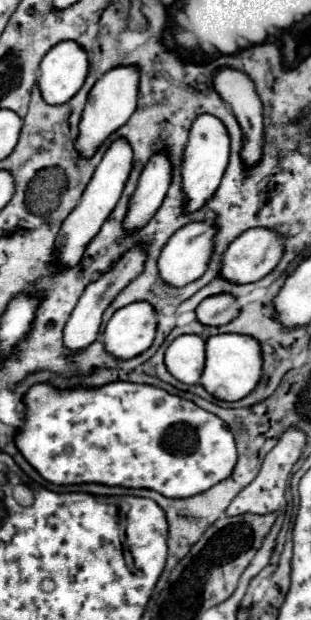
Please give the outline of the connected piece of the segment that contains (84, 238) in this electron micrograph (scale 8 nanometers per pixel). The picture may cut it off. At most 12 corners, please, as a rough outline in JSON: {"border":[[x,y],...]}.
{"border":[[113,139],[79,205],[63,221],[55,265],[79,263],[117,205],[133,165]]}

